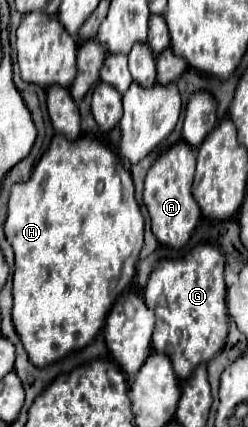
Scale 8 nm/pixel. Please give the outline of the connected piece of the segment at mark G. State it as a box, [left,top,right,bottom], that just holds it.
[144,245,228,379]

